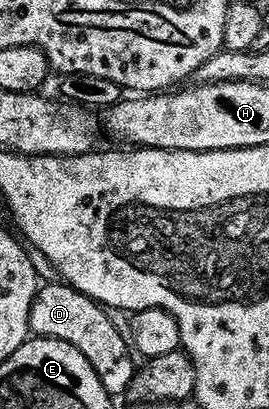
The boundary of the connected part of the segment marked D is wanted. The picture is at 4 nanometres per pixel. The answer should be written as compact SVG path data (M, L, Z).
M60 282L53 283L50 287L42 286L38 290L37 297L33 301L33 308L29 314L29 330L34 336L42 339L58 339L64 343L70 343L72 347L77 348L82 355L89 358L93 368L97 370L97 374L102 376L105 386L113 389L121 379L121 374L125 371L125 343L127 347L127 339L117 332L115 324L109 320L110 312L98 303L94 303L81 292L77 292L75 288L62 285Z

